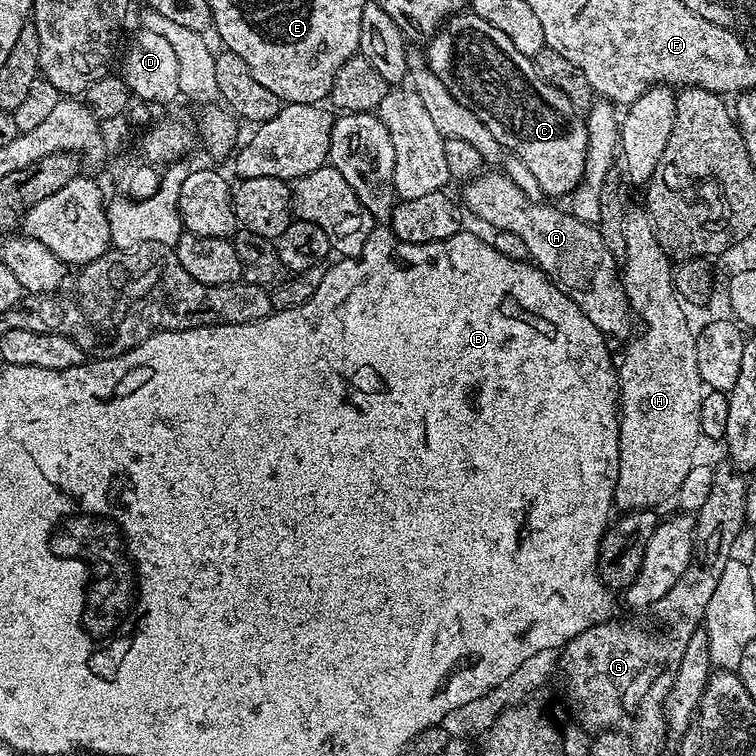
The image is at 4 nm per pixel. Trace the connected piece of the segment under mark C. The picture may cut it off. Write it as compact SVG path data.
M471 10L458 12L450 19L444 21L436 29L432 40L426 47L428 68L434 70L438 82L450 90L450 94L466 110L470 110L494 134L501 149L505 153L517 156L534 174L538 186L542 186L545 197L567 197L579 184L583 176L583 167L587 160L587 126L585 117L571 104L570 99L552 85L548 85L536 73L533 57L522 54L522 50L514 47L514 42L502 34L490 22L478 18Z

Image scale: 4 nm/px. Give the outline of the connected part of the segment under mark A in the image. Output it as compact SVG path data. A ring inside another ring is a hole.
M485 171L475 180L469 180L463 185L463 207L469 213L472 211L482 223L489 224L490 229L506 231L509 237L526 242L526 250L531 263L542 269L552 284L558 286L558 290L562 290L562 294L569 296L580 307L582 314L586 314L586 318L590 318L590 322L594 322L594 326L598 326L598 330L604 333L605 337L613 338L612 336L624 335L627 337L633 331L631 328L632 320L634 324L634 313L628 304L627 294L624 292L624 281L618 268L616 272L616 260L612 257L612 252L608 249L603 234L599 232L601 229L580 221L563 207L562 209L551 208L548 205L551 203L526 198L526 194L522 194L522 190L518 190L518 186L514 186L514 182L509 176L503 175L499 171L496 171L497 173L487 172Z

